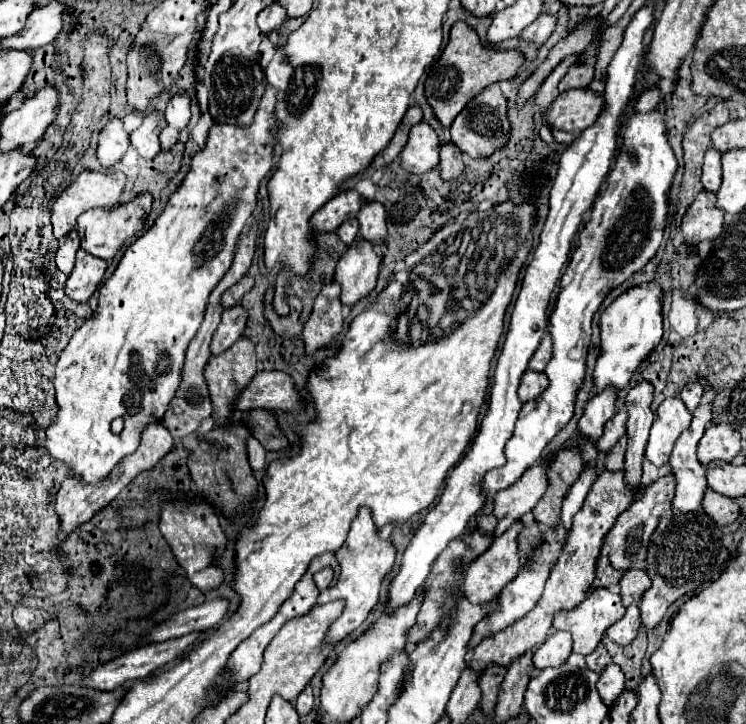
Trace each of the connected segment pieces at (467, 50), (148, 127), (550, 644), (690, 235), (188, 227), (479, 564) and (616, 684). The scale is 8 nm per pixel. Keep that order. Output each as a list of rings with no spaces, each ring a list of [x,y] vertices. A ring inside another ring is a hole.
[[[456,22],[450,30],[448,46],[440,54],[440,58],[432,64],[432,68],[426,76],[426,84],[424,84],[426,100],[432,106],[438,122],[448,128],[470,98],[478,96],[492,82],[512,80],[516,76],[516,70],[522,64],[522,60],[524,60],[524,56],[514,50],[498,52],[498,50],[484,48],[478,34],[470,26],[466,26],[464,22]]]
[[[150,110],[142,124],[130,134],[130,142],[132,146],[138,150],[138,154],[146,160],[152,160],[158,152],[160,152],[160,142],[158,142],[158,136],[162,132],[162,128],[166,126],[166,120],[164,120],[164,114],[160,110]]]
[[[550,632],[542,646],[534,652],[534,666],[544,670],[550,666],[562,666],[572,652],[572,638],[566,632]]]
[[[702,190],[696,200],[688,206],[680,224],[684,244],[696,248],[700,242],[716,240],[720,236],[724,214],[714,206],[714,198],[714,192]]]
[[[266,86],[250,126],[212,124],[206,144],[192,154],[190,170],[182,184],[170,194],[152,228],[126,248],[118,268],[100,288],[94,316],[72,334],[62,350],[54,376],[60,410],[54,424],[46,430],[46,448],[56,460],[70,466],[70,474],[78,474],[78,478],[86,478],[86,482],[100,482],[126,454],[138,448],[144,426],[162,420],[170,398],[174,398],[174,390],[178,390],[186,346],[202,324],[208,296],[228,272],[238,236],[256,208],[258,184],[274,166],[276,152],[272,138],[278,128],[274,106],[276,88]],[[118,416],[122,416],[126,424],[120,434],[112,434],[110,424]]]
[[[518,520],[514,522],[500,538],[496,538],[492,542],[492,546],[480,554],[472,564],[466,566],[466,572],[464,572],[464,594],[470,602],[474,604],[484,604],[484,602],[492,602],[494,598],[498,598],[500,590],[514,580],[514,576],[518,574],[518,570],[522,568],[522,562],[520,562],[520,556],[518,556],[518,536],[522,532],[524,524]]]
[[[608,664],[602,672],[600,672],[600,680],[598,680],[598,692],[600,698],[606,702],[606,706],[612,706],[612,702],[618,698],[618,694],[622,694],[624,690],[624,674],[620,670],[618,664]]]

